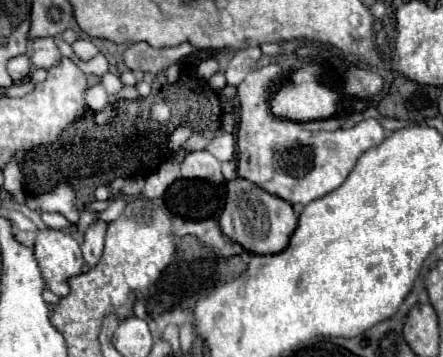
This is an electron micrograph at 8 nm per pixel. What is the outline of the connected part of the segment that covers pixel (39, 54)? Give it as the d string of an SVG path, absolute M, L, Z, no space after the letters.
M34 38L30 62L34 68L52 68L60 60L60 50L52 38Z

